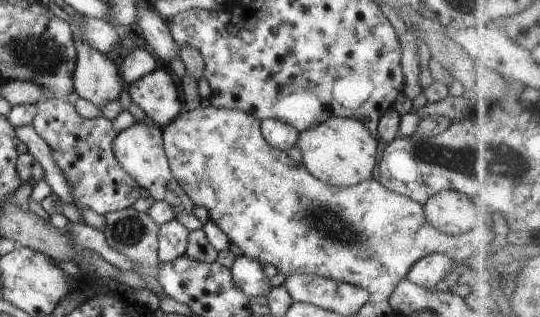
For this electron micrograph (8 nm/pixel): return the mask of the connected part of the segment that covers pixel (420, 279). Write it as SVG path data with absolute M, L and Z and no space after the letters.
M429 254L412 265L406 274L406 280L412 284L431 289L436 287L440 280L446 278L452 272L454 264L457 263L457 261L443 254Z

